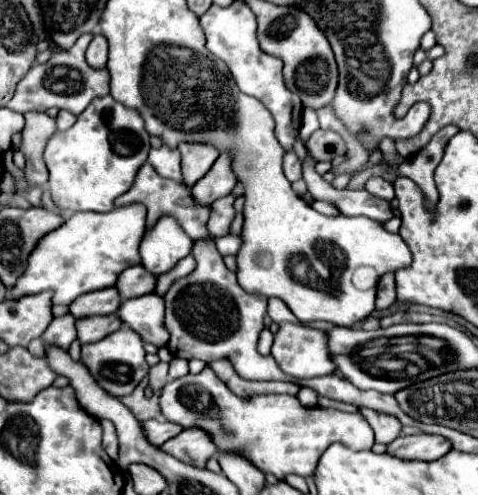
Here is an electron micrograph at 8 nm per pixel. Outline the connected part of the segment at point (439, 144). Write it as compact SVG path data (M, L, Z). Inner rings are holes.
M455 126L441 128L417 156L405 158L405 162L397 170L399 174L403 174L419 184L419 188L423 190L423 196L425 196L425 208L429 212L433 212L435 204L437 204L437 190L435 190L435 182L433 182L433 172L441 162L447 142L457 132L459 132L459 128L455 128Z

